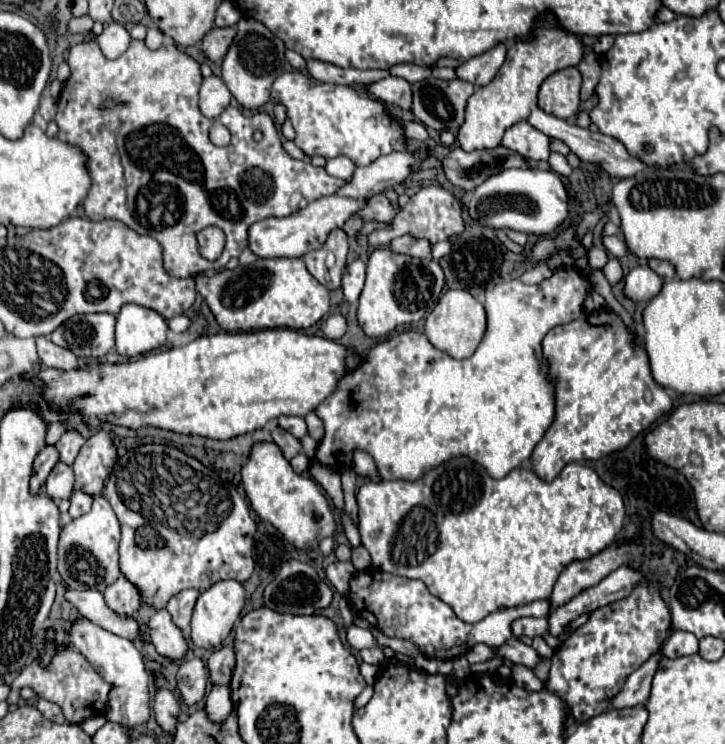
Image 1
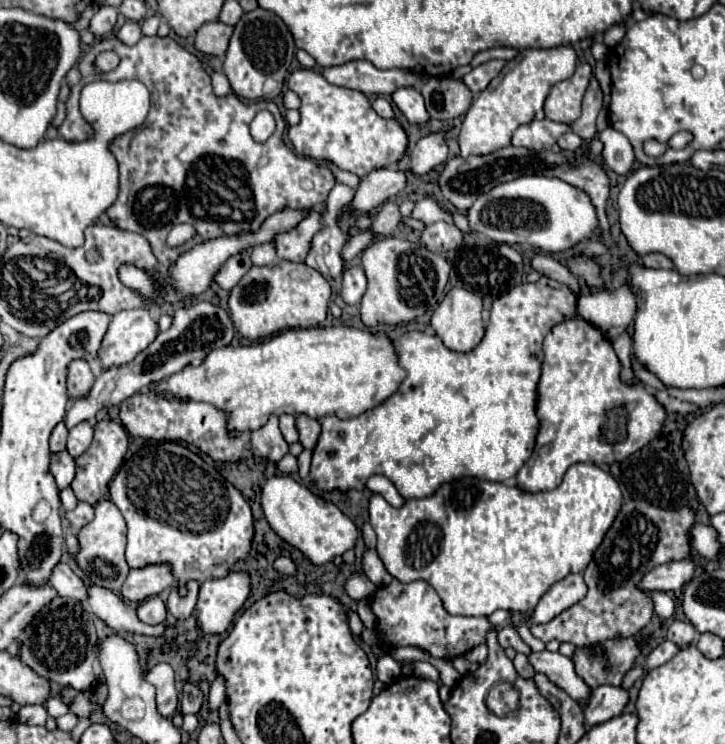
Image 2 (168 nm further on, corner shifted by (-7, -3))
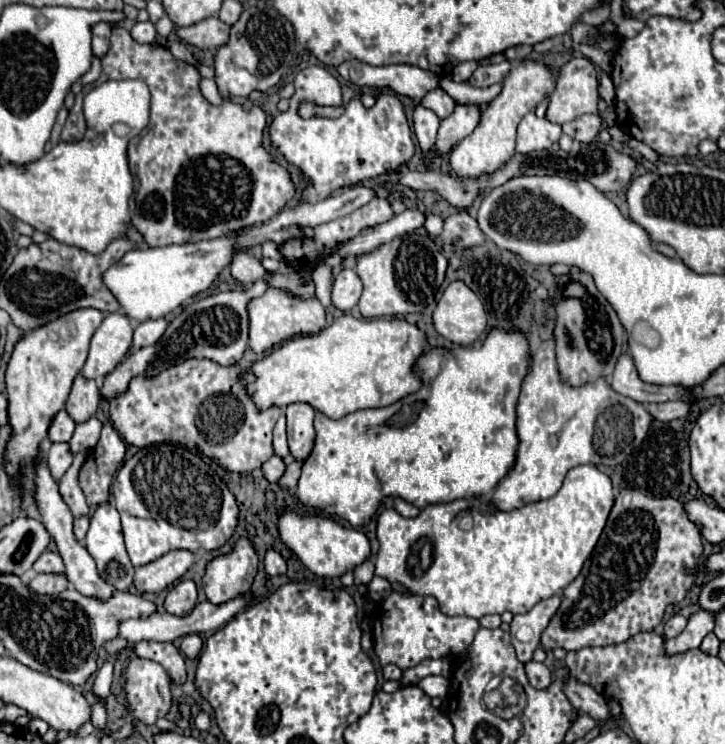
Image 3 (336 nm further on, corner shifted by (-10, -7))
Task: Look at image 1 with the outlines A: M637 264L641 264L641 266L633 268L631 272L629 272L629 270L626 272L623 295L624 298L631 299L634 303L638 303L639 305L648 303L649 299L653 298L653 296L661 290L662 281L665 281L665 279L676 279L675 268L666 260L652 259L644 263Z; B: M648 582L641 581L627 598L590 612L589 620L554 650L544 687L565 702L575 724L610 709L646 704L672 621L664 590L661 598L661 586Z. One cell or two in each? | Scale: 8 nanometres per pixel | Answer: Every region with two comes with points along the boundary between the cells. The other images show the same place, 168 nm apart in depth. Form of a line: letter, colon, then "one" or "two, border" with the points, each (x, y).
A: two, border (643, 263), (653, 271), (662, 280)
B: two, border (660, 652), (654, 652), (625, 679), (617, 693), (609, 700), (612, 708)

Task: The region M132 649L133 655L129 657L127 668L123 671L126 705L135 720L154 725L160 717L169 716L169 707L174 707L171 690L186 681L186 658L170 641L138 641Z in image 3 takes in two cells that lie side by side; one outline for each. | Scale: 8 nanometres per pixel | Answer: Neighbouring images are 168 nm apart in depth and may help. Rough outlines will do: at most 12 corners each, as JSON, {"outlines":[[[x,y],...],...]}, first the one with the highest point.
{"outlines":[[[138,641],[133,655],[161,664],[177,687],[186,658],[173,642]],[[131,655],[123,671],[126,705],[154,725],[174,707],[161,664]]]}

